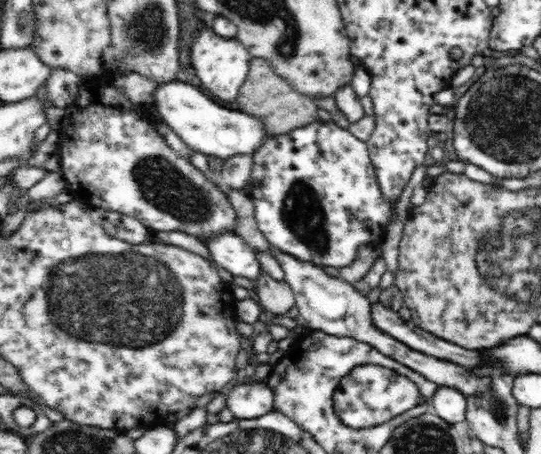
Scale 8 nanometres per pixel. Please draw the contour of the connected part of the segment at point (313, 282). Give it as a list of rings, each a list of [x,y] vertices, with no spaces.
[[[271,246],[271,255],[280,263],[284,273],[284,281],[292,289],[295,306],[300,311],[299,320],[308,328],[321,330],[334,336],[351,336],[379,350],[390,358],[397,359],[412,370],[418,371],[426,380],[435,382],[438,386],[454,387],[466,396],[477,395],[489,389],[493,381],[490,376],[475,376],[460,366],[448,360],[438,360],[433,356],[426,356],[409,346],[402,344],[394,337],[384,334],[373,323],[371,303],[365,295],[354,288],[354,284],[344,281],[340,277],[333,277],[325,273],[320,266],[302,261],[295,256],[282,253]]]

